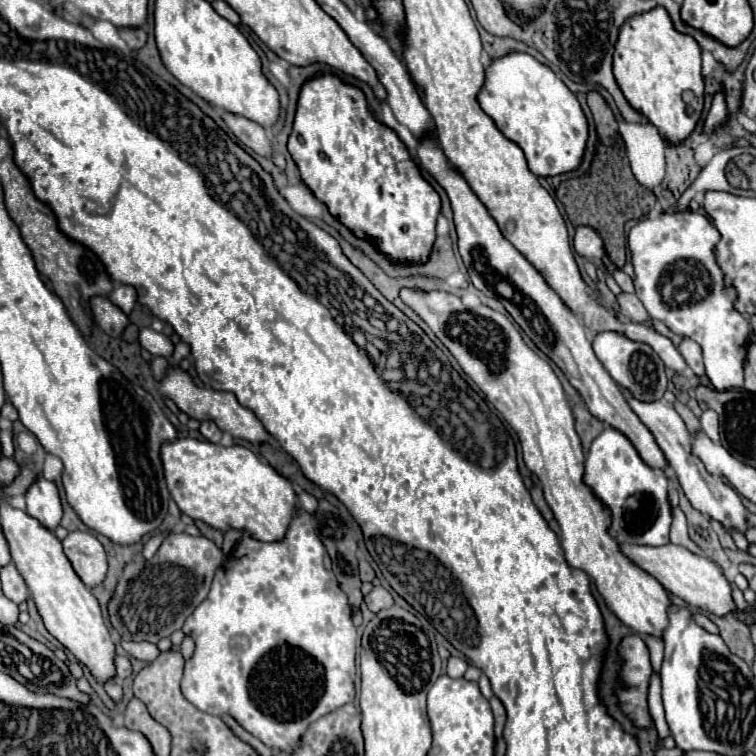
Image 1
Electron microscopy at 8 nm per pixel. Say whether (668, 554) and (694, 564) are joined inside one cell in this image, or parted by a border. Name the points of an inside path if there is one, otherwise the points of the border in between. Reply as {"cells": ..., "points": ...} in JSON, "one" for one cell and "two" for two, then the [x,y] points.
{"cells":"one","points":[[681,559]]}

